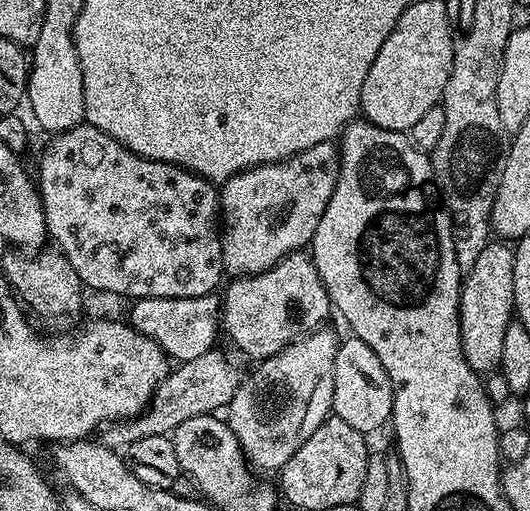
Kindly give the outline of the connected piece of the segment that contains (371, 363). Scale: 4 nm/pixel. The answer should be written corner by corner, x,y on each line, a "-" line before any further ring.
356,338
342,339
335,354
335,386
333,387
332,415
343,418
347,426
355,426
362,434
370,434
376,428
390,423
393,415
393,387
383,362
367,342

